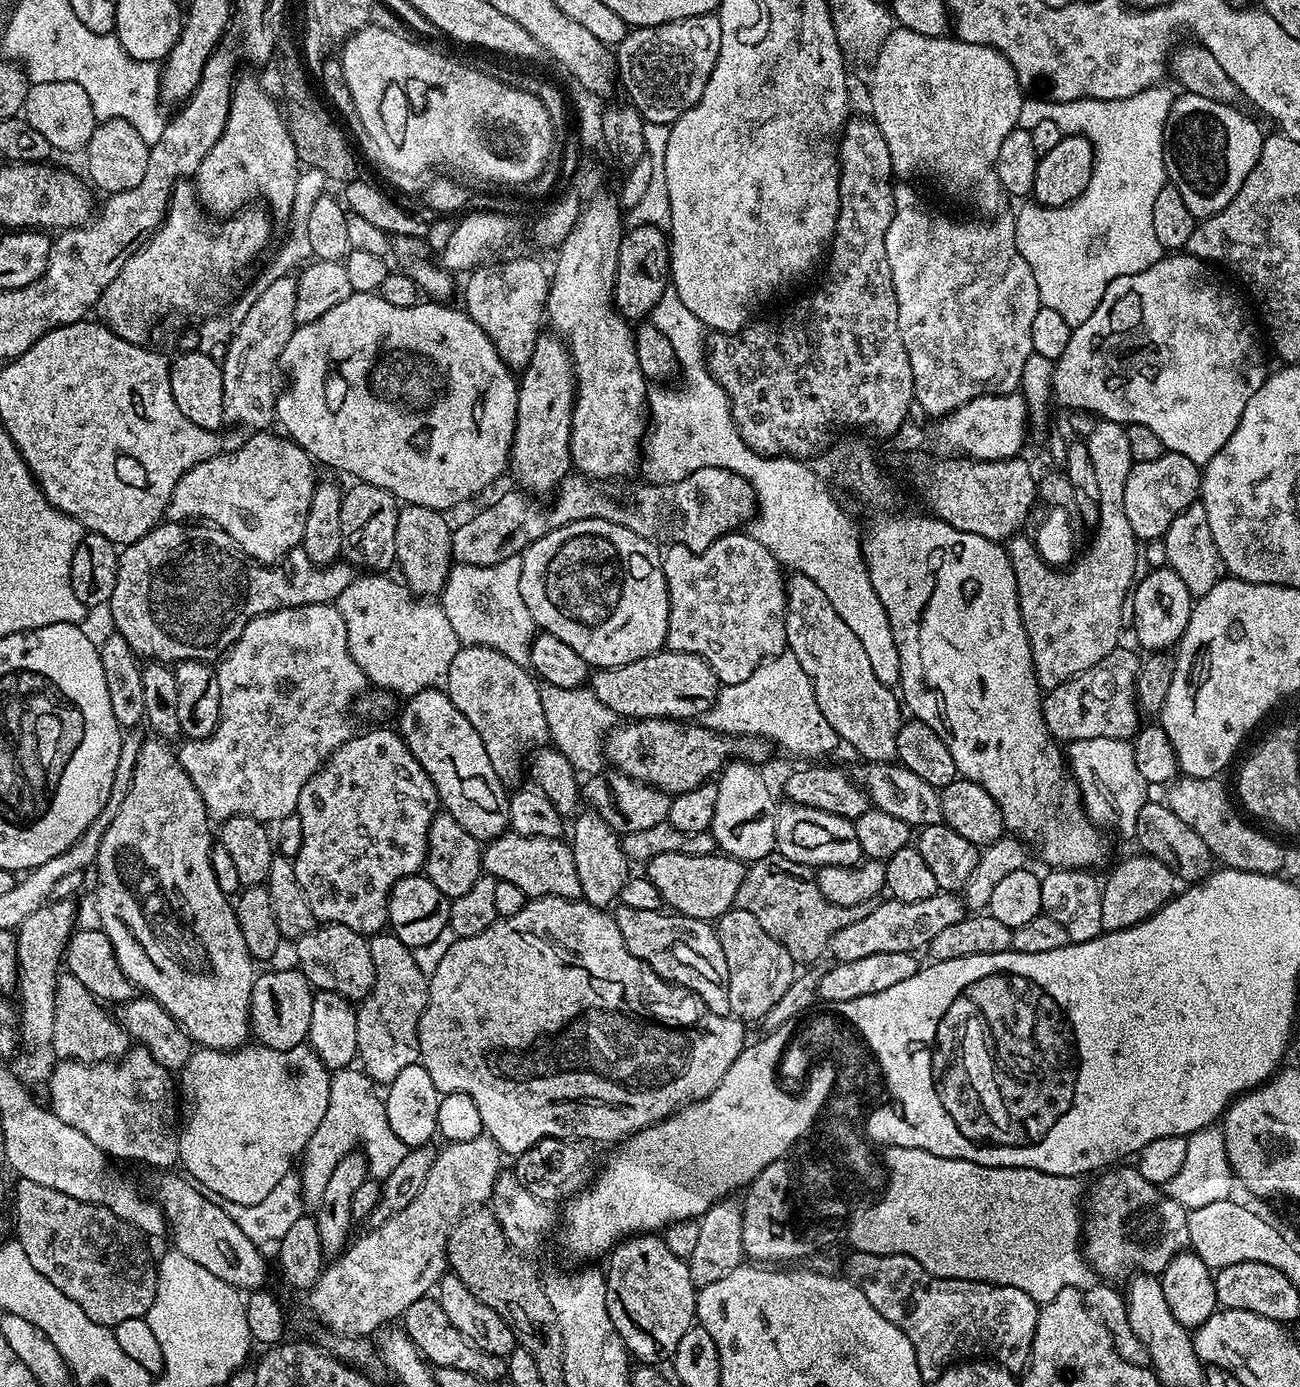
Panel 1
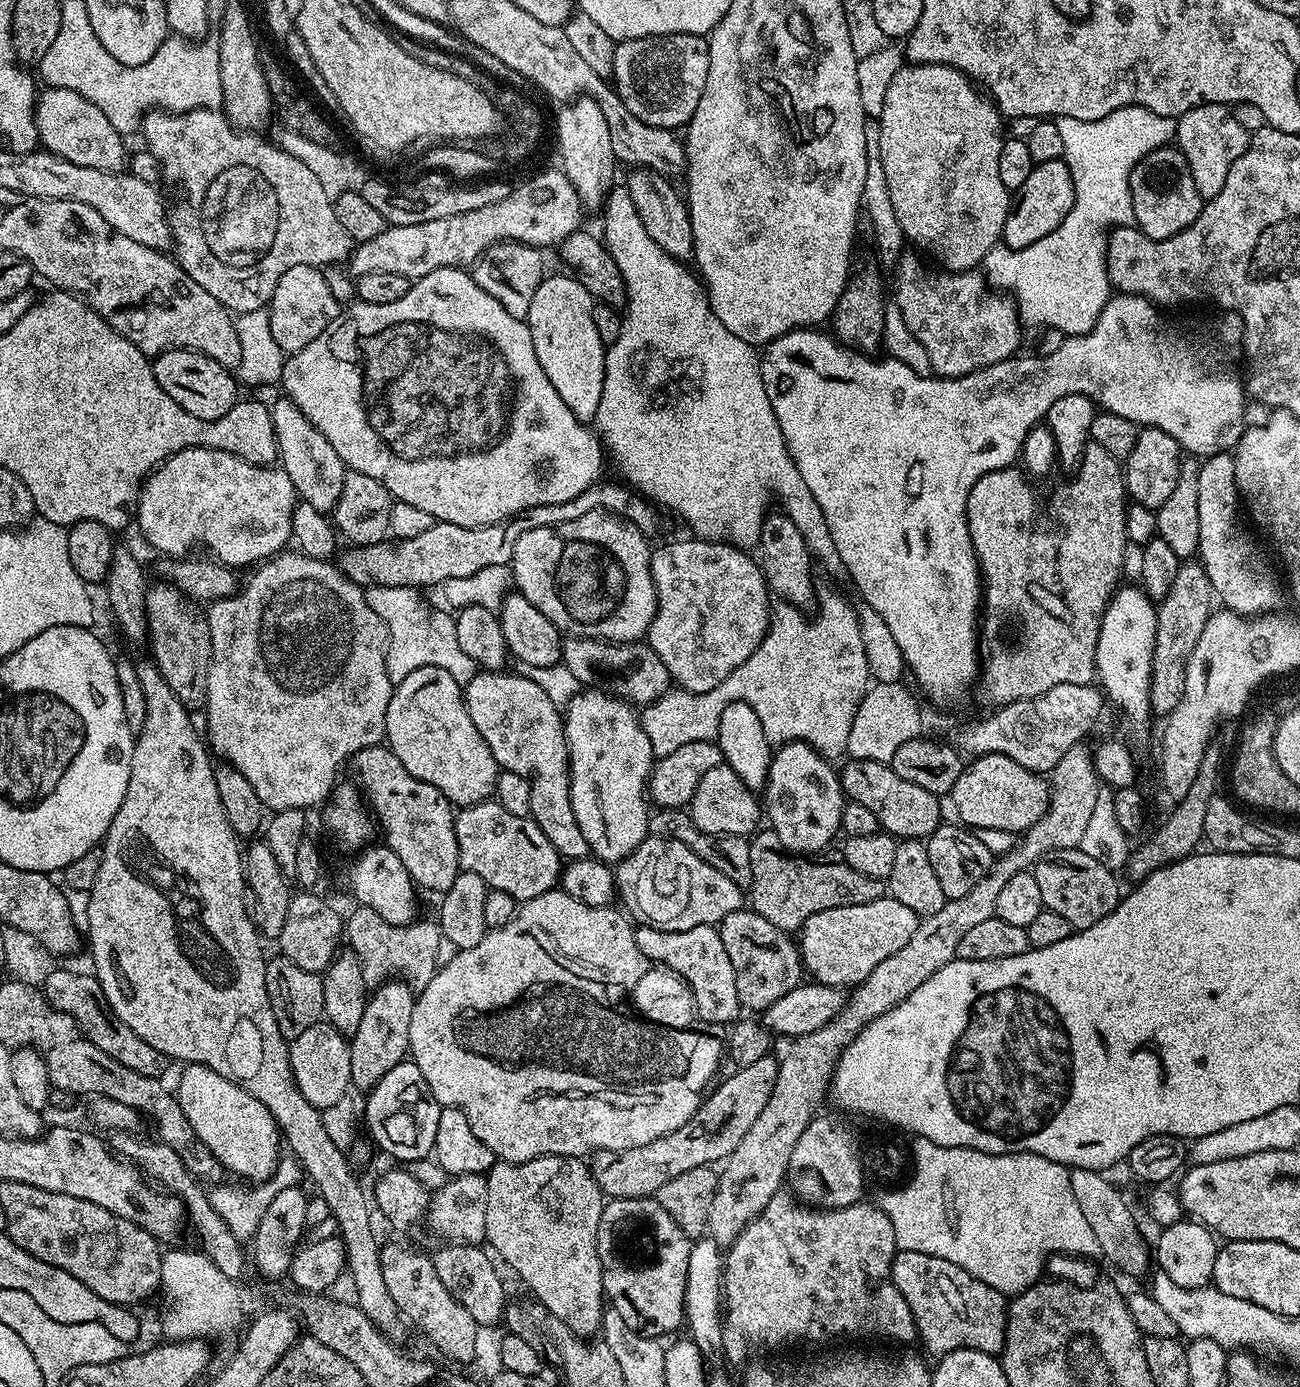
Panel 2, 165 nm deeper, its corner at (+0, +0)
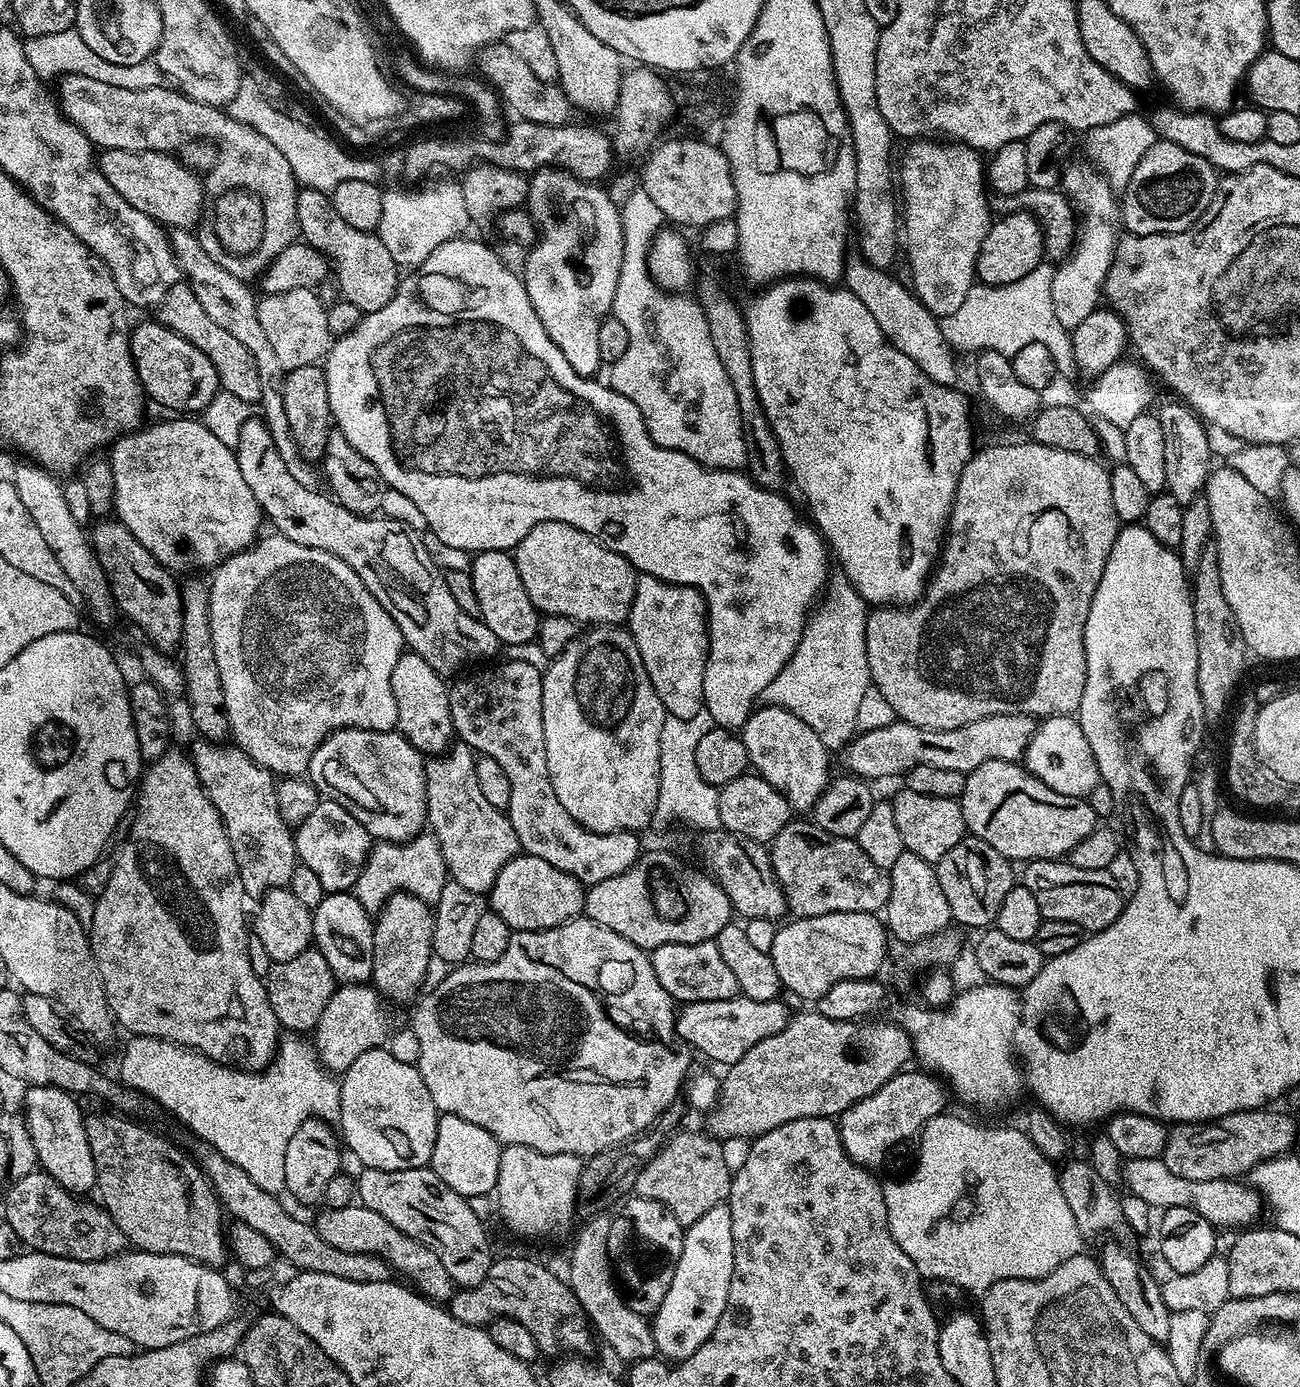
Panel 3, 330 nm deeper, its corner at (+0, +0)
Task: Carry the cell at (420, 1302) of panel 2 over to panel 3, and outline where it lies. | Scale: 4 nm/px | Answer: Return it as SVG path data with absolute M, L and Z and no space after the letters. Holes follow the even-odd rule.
M359 1203L351 1204L342 1210L330 1208L321 1213L321 1216L314 1220L314 1227L318 1235L326 1238L326 1242L330 1242L330 1246L338 1246L338 1250L381 1256L392 1268L393 1273L400 1275L401 1272L405 1276L403 1279L421 1296L433 1302L451 1301L454 1295L452 1279L450 1274L446 1274L446 1266L442 1266L438 1254L434 1254L430 1246L410 1238L410 1234L402 1234L402 1230L398 1230L394 1222L386 1222L382 1214L365 1208Z

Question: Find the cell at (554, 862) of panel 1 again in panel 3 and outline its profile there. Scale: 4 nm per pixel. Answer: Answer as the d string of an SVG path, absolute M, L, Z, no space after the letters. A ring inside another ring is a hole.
M456 742L447 752L433 755L424 765L426 774L426 806L428 807L427 827L431 835L438 838L438 846L442 846L442 858L448 867L448 875L458 886L466 886L466 890L477 894L491 893L492 883L498 878L502 866L514 857L521 855L518 834L507 815L501 809L490 806L482 789L478 787L476 773L476 756L473 749L463 742Z

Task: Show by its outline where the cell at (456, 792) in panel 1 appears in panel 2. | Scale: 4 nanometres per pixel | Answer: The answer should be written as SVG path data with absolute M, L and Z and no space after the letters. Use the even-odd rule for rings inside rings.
M423 666L422 669L403 678L392 690L390 706L386 706L386 730L384 731L387 747L410 770L414 778L422 782L430 782L453 804L460 808L468 808L471 804L480 804L483 800L491 800L496 794L496 783L502 771L496 763L494 754L490 754L490 746L482 734L478 734L478 726L470 722L470 714L464 705L464 689L450 674L438 666Z

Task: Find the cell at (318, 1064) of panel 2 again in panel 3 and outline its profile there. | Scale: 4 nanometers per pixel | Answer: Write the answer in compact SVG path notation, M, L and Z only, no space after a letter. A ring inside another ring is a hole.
M340 984L326 1002L322 1018L314 1029L314 1043L320 1062L327 1071L343 1074L360 1054L379 1048L388 1036L388 1012L385 1001L375 987L363 984ZM316 1036L316 1037L315 1037Z

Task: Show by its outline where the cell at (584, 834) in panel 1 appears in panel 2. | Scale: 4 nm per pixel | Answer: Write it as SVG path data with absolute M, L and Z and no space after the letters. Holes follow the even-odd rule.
M599 690L577 692L576 697L566 706L563 717L564 737L568 743L570 802L578 830L582 830L582 838L586 838L589 853L595 859L622 861L635 852L644 837L649 835L650 800L646 793L654 763L650 738L646 738L646 730L640 727L640 717L633 705Z

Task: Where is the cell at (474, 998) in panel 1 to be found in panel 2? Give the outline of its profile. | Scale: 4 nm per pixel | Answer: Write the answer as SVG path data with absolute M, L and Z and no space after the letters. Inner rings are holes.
M563 890L538 894L538 898L523 901L517 907L514 918L506 922L506 926L485 932L478 946L459 949L456 956L450 958L450 962L437 967L434 978L430 978L428 985L419 989L414 1014L410 1014L410 1038L408 1039L410 1060L422 1072L430 1093L433 1094L440 1107L461 1108L466 1114L466 1122L470 1122L470 1130L474 1130L474 1135L480 1141L486 1142L486 1146L490 1146L497 1161L505 1164L525 1164L539 1156L584 1158L587 1157L587 1152L595 1154L601 1148L621 1152L630 1150L634 1146L646 1146L646 1142L654 1142L654 1138L662 1138L678 1130L678 1126L686 1126L686 1122L700 1109L702 1097L709 1085L713 1083L712 1075L713 1078L717 1075L721 1057L725 1054L725 1045L712 1033L715 1031L695 1032L689 1028L678 1030L666 1026L654 1026L654 1022L633 1012L631 1007L625 1003L626 986L548 986L548 988L540 986L540 956L536 954L536 948L530 944L524 932L532 932L538 940L544 940L546 932L552 934L554 940L558 938L564 940L568 936L568 946L564 946L568 950L566 954L588 950L592 954L592 956L584 956L588 960L596 958L598 962L614 960L614 962L642 964L643 955L638 950L633 925L628 925L627 918L622 913L615 912L614 909L615 907L612 906L606 908L586 906L586 902L578 902L578 898L570 898L570 894L566 894Z

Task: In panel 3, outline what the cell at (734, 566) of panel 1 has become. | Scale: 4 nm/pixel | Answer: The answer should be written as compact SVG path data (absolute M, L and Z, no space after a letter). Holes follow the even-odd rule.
M637 575L636 589L634 590L634 602L630 606L630 614L626 621L628 633L634 638L638 646L638 654L642 654L642 666L646 666L646 674L662 702L665 713L674 718L694 718L694 714L705 711L704 706L704 667L708 661L708 606L704 602L702 595L697 588L692 588L688 584L671 584L668 580L659 580L653 576Z

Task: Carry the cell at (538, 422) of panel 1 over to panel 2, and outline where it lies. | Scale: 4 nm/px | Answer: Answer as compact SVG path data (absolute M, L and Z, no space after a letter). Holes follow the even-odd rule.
M545 275L538 290L534 290L534 298L530 298L526 323L534 342L538 366L546 370L550 386L558 390L558 398L570 406L579 420L592 422L596 419L598 402L602 398L606 345L602 338L598 338L598 330L594 326L593 296L571 275L563 275Z

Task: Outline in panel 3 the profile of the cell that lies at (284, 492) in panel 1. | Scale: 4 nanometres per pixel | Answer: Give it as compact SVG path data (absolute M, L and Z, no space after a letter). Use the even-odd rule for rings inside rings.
M172 419L176 420L164 420L161 424L150 425L149 428L141 426L135 432L129 432L128 435L121 436L115 444L111 445L110 459L114 470L114 494L116 495L114 512L120 523L125 524L130 530L130 534L134 534L134 538L138 538L138 542L142 542L142 546L146 546L146 550L150 550L152 557L158 563L163 564L165 568L175 570L177 573L188 572L191 568L212 570L234 553L242 552L245 548L251 548L256 543L258 539L256 531L260 528L260 520L262 524L260 504L254 498L250 486L246 486L246 478L242 478L240 463L236 461L236 453L229 445L220 442L199 419Z

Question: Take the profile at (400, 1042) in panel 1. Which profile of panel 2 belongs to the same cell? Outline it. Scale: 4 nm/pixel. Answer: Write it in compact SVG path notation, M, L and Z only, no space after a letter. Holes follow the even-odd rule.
M363 906L353 909L344 920L346 944L356 953L362 966L362 978L369 989L375 990L393 978L403 980L413 990L425 988L438 967L436 951L442 939L439 923L435 919L420 918L411 924L388 924L386 918L378 918L374 910Z

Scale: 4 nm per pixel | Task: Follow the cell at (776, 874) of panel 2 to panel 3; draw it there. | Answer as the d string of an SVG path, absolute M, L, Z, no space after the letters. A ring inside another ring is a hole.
M789 820L788 825L770 841L772 869L784 891L788 912L799 918L835 912L876 914L887 909L890 898L889 873L874 866L855 839L832 836L815 822L805 820Z

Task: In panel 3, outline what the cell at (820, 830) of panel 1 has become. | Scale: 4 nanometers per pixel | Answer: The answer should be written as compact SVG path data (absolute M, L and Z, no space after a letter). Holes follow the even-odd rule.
M757 707L753 711L739 733L740 741L746 746L749 765L754 769L755 775L777 788L797 813L807 813L816 807L818 798L829 786L830 749L817 732L810 730L810 726L806 726L806 722L802 722L802 718L798 718L790 710L763 707Z

